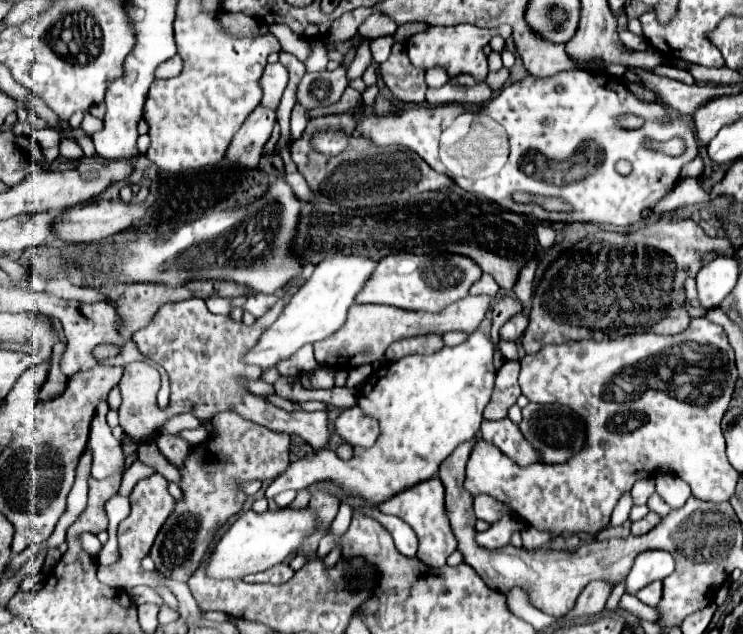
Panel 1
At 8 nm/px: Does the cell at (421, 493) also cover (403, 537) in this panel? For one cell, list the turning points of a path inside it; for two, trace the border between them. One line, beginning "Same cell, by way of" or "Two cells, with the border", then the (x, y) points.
Two cells, with the border (377, 505), (380, 512), (397, 516), (412, 527), (419, 540), (417, 557)

